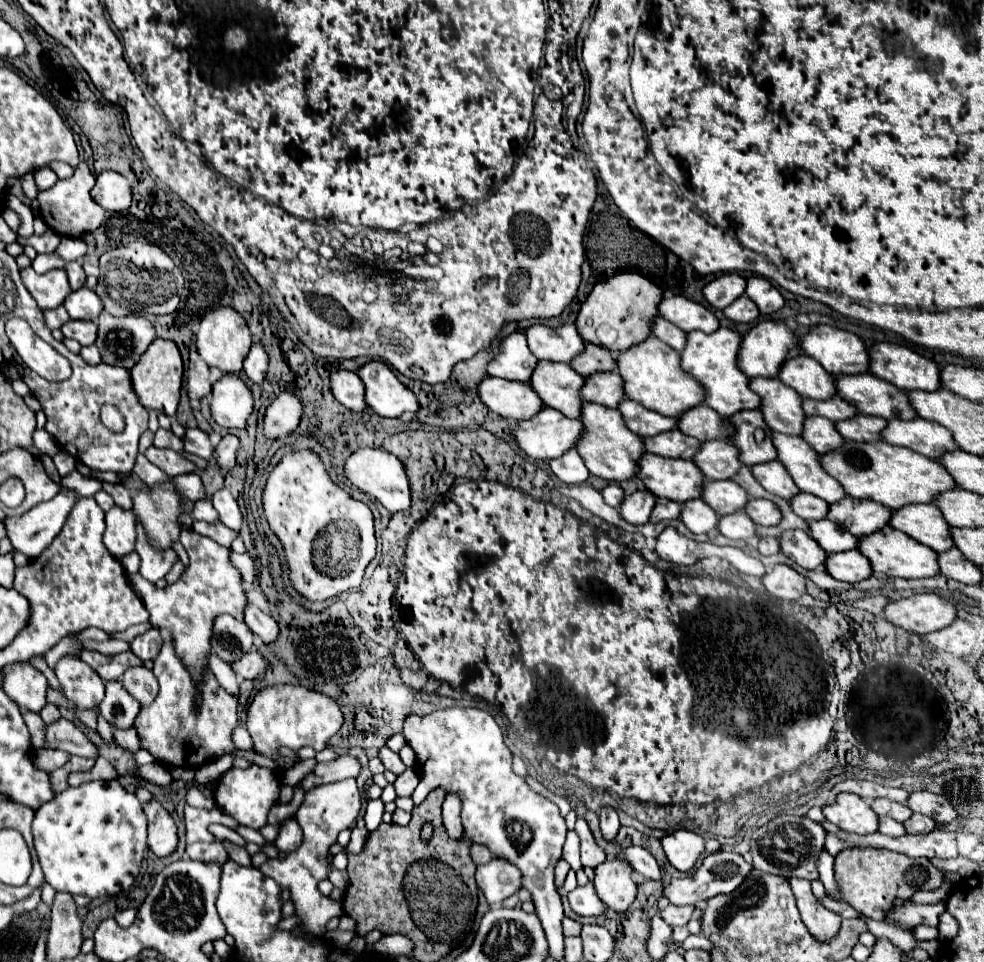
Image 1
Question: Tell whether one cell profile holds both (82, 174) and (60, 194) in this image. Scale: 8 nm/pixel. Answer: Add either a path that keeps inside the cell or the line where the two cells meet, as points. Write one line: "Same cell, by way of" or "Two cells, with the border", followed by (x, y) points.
Same cell, by way of (70, 185)

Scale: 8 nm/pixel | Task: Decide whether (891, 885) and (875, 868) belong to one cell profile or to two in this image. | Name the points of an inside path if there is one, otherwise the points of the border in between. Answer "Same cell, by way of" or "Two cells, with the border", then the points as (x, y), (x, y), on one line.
Same cell, by way of (885, 875)

